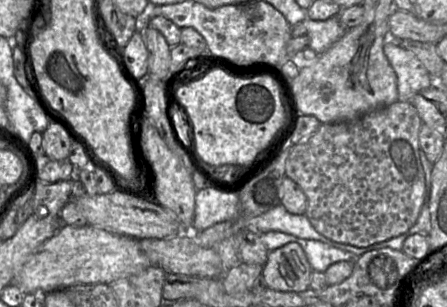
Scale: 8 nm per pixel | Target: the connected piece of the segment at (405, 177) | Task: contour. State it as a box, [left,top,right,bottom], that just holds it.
[286,101,425,248]

